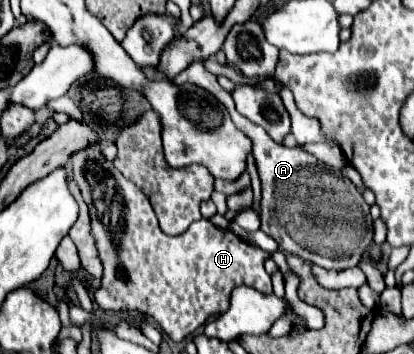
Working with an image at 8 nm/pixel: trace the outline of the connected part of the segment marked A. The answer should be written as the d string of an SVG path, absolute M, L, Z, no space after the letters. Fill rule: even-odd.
M192 62L186 70L182 70L174 84L182 82L190 82L212 92L212 96L228 108L232 122L252 140L252 156L262 186L260 230L272 236L280 244L282 252L300 256L302 260L314 262L326 270L340 272L358 266L360 250L366 250L360 246L360 238L374 232L374 220L370 216L370 204L366 204L362 192L344 176L344 172L320 162L314 154L302 148L276 144L264 128L252 124L236 112L232 94L216 82L216 76L210 74L202 62Z

